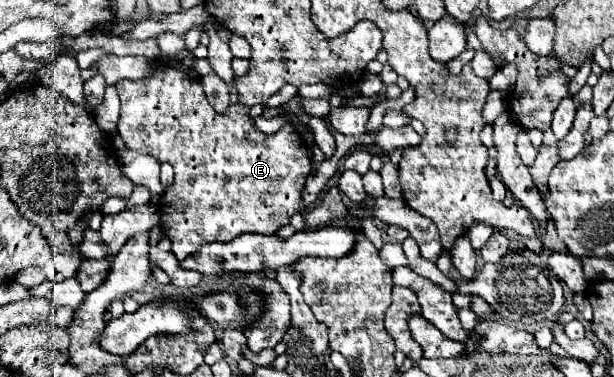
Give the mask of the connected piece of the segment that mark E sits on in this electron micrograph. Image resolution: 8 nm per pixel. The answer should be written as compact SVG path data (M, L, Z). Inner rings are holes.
M163 62L157 64L151 76L141 80L119 80L115 86L121 98L117 132L121 134L125 146L129 150L149 154L159 162L169 162L175 170L175 182L159 200L159 214L161 228L173 242L171 252L179 262L207 242L229 242L245 232L275 234L281 226L289 224L293 214L303 212L301 194L313 160L307 144L291 124L285 124L275 134L263 134L250 128L250 121L245 122L250 107L240 102L230 105L229 112L219 114L207 102L203 82L199 78L189 78L181 70Z

